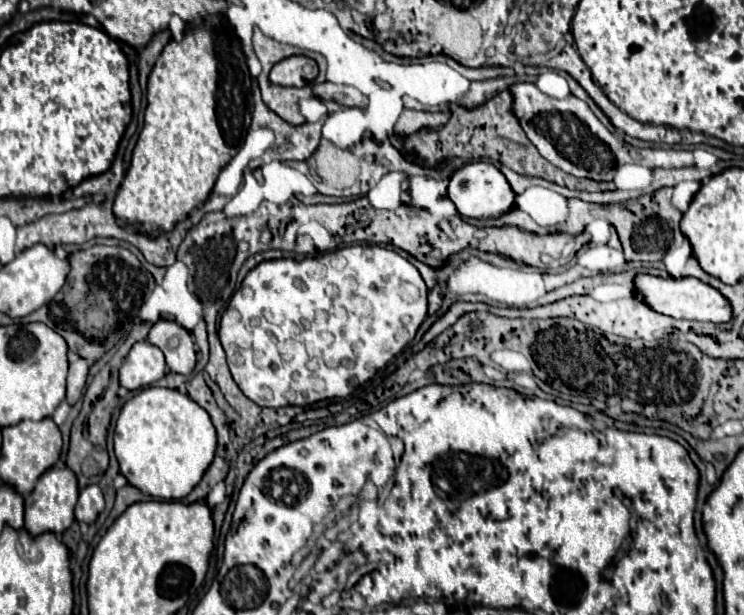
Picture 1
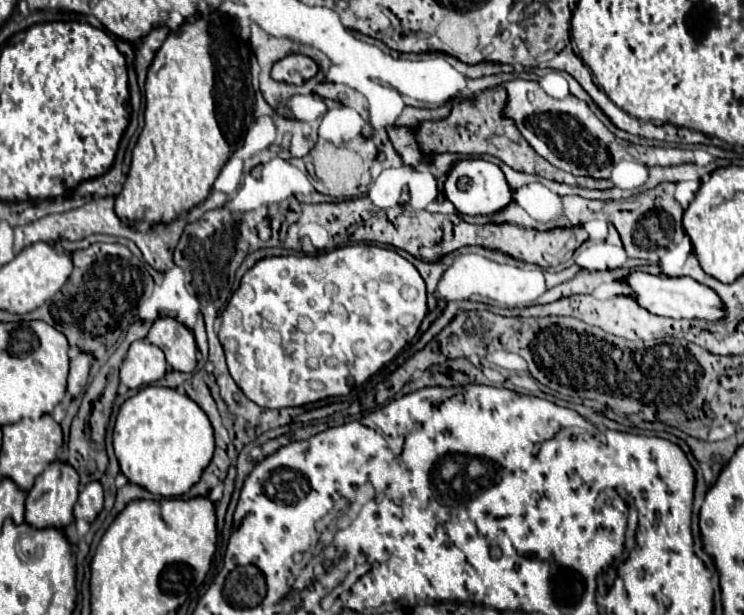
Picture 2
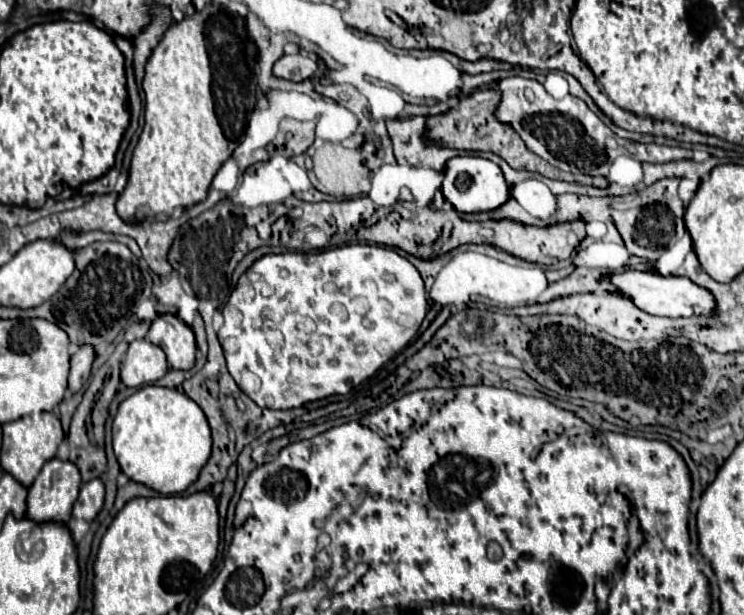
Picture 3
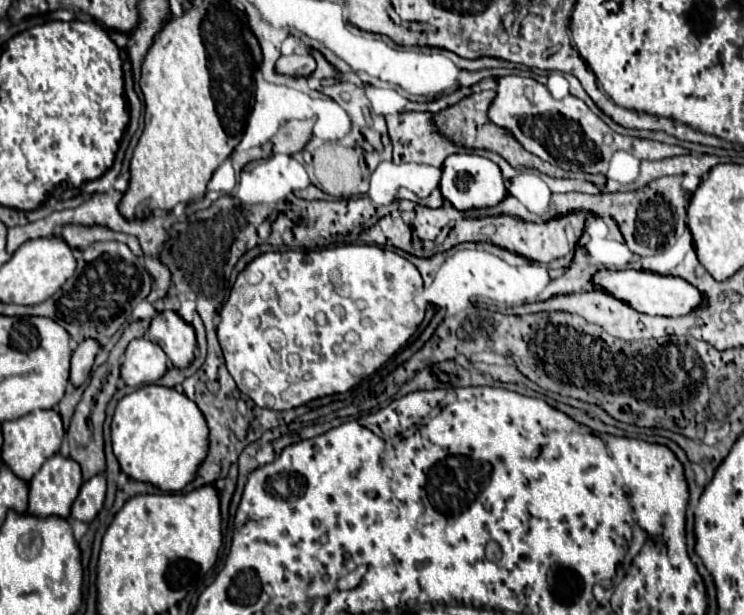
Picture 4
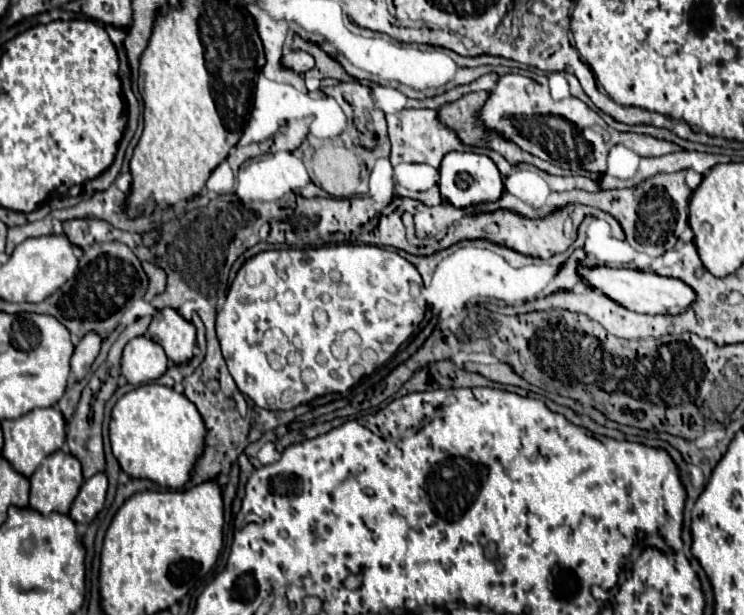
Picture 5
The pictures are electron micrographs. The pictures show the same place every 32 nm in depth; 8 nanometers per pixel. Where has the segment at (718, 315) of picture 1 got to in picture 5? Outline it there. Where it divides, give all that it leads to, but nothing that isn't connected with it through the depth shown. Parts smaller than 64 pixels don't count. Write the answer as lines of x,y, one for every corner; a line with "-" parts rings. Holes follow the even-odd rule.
578,264
578,274
582,280
596,292
608,296
616,304
640,314
680,314
684,312
692,300
694,292
690,286
676,278
664,278
654,272
640,272
640,270
624,270
624,268
608,268
608,266
584,266

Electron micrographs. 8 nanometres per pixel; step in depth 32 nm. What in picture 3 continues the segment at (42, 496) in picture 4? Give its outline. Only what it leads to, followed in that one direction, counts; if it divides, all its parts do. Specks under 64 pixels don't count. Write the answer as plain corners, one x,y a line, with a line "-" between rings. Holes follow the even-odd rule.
52,458
44,464
44,468
40,470
40,474
34,478
32,486
28,488
28,510
26,516
34,522
48,522
48,520
56,520
56,522
68,522
70,514
72,514
72,504
78,498
78,490
80,490
80,472
78,466
70,460
60,460
60,458

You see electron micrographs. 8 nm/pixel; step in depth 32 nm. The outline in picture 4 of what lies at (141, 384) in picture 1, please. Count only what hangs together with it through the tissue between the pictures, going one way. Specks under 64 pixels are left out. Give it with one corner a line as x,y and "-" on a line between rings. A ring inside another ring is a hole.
136,338
128,344
122,362
122,378
128,386
152,384
168,370
168,358
158,344

